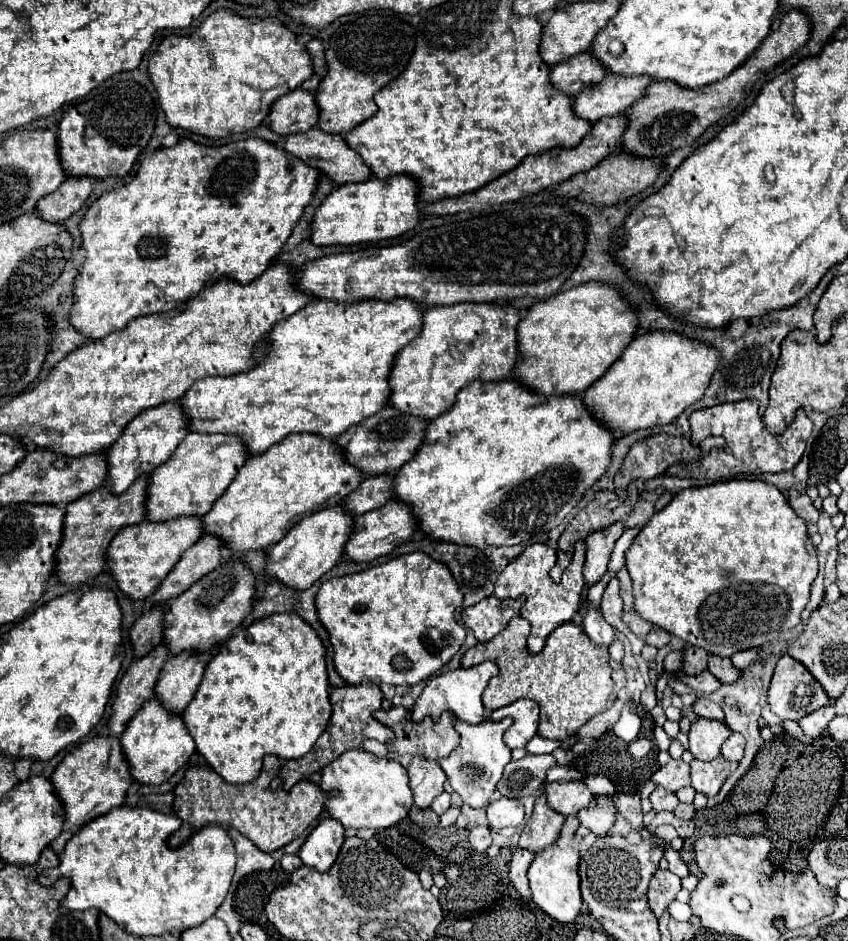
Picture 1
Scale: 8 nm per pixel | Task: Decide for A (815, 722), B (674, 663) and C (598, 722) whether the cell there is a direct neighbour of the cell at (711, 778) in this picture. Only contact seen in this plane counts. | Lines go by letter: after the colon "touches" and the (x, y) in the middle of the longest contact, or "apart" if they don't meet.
A: apart
B: apart
C: apart

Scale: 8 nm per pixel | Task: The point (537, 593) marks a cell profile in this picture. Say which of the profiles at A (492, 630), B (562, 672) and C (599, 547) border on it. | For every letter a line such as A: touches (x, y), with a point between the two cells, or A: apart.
A: touches (504, 598)
B: touches (546, 638)
C: touches (584, 562)

